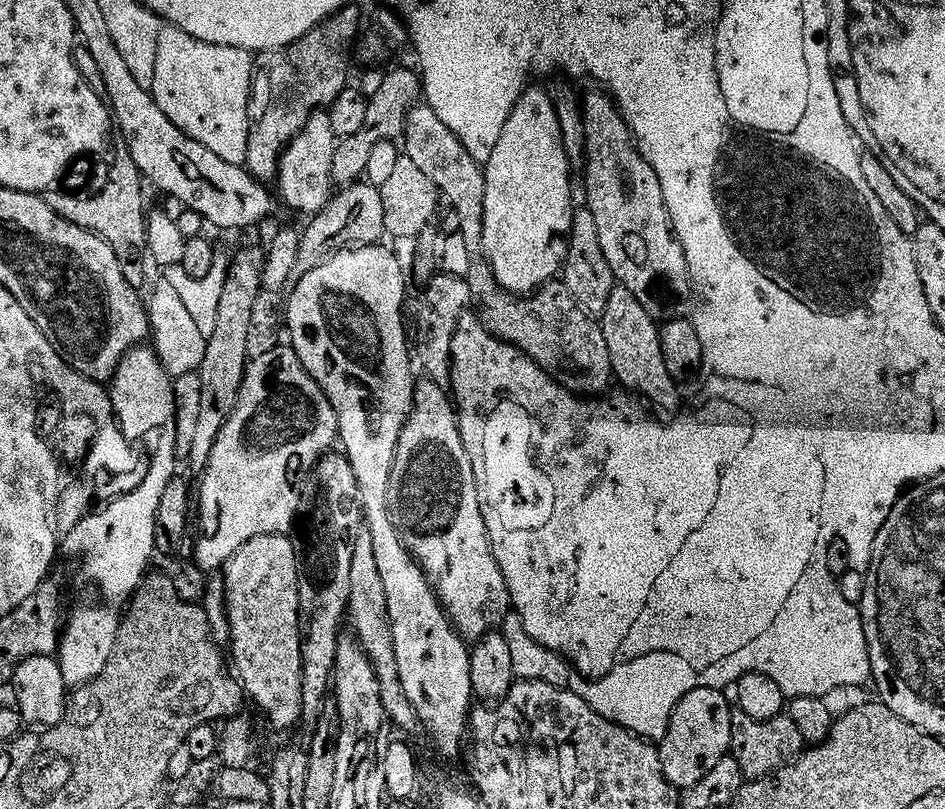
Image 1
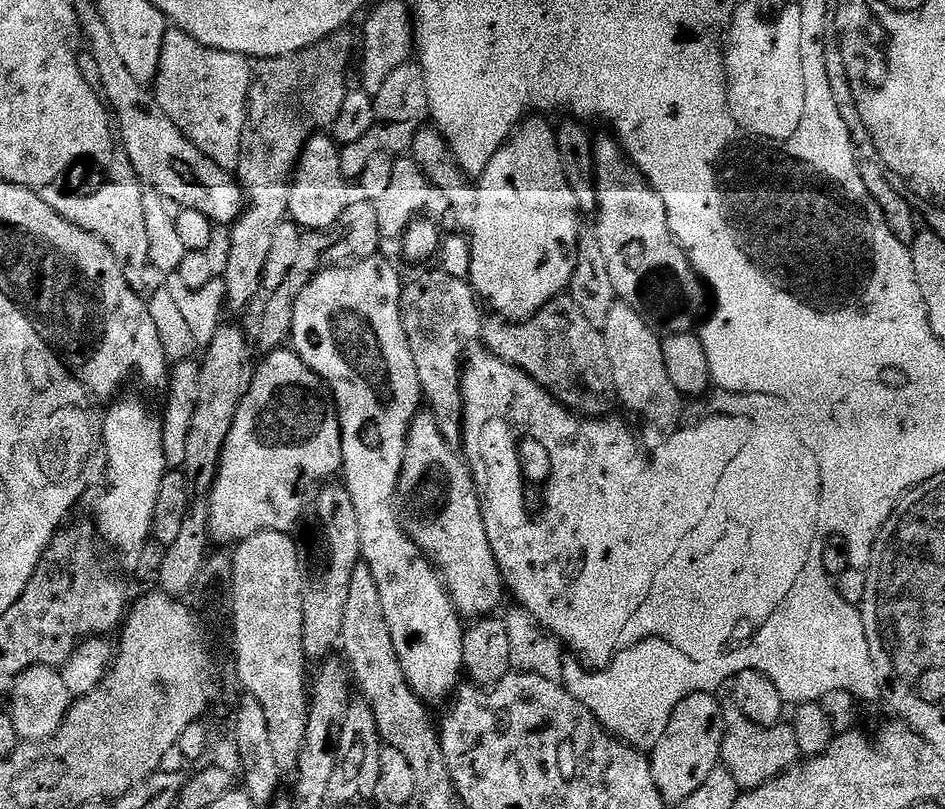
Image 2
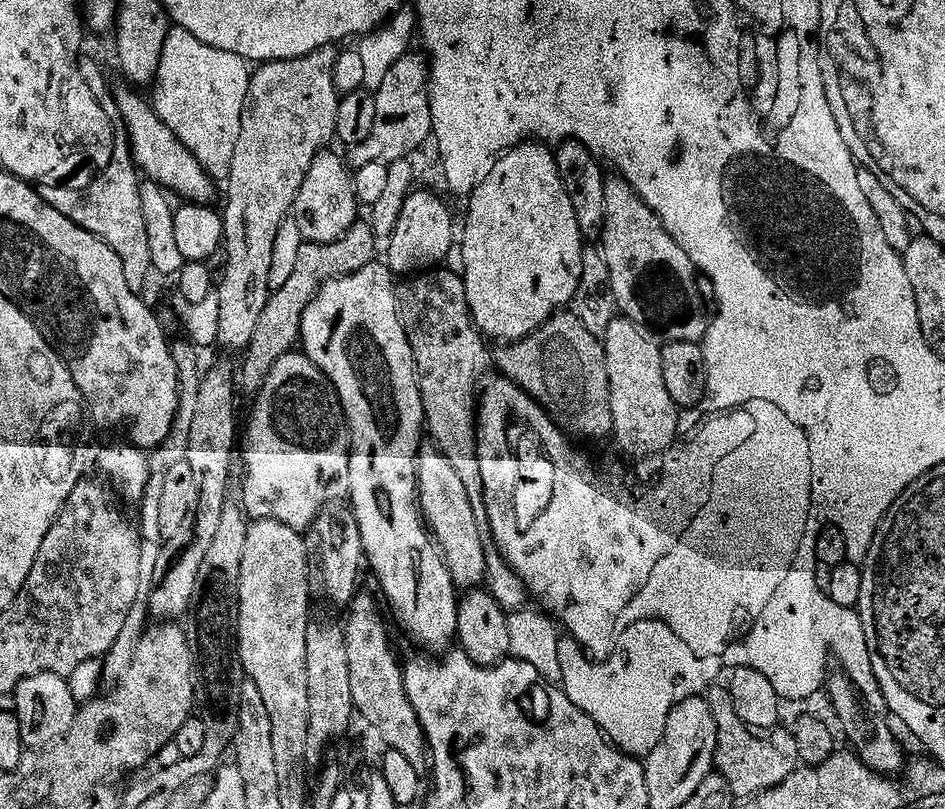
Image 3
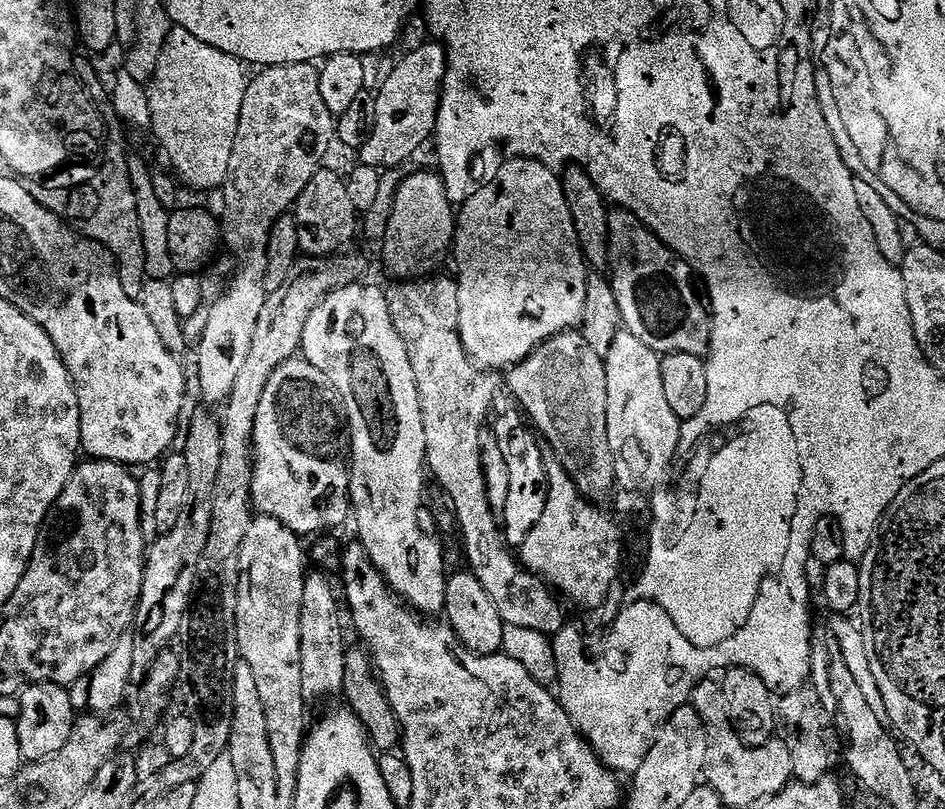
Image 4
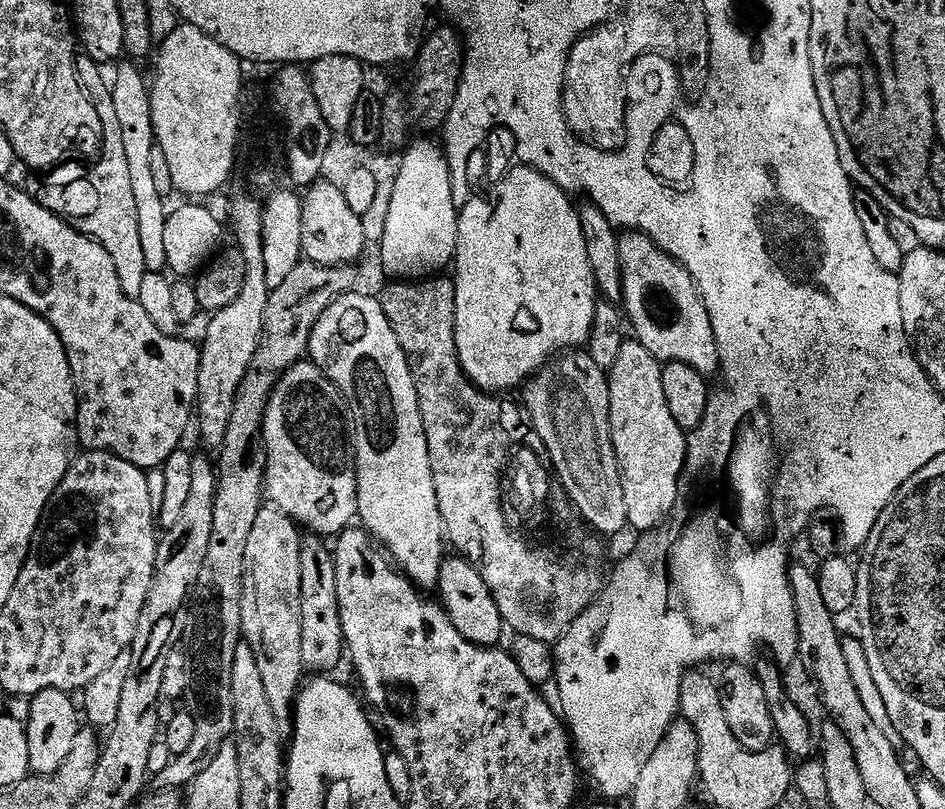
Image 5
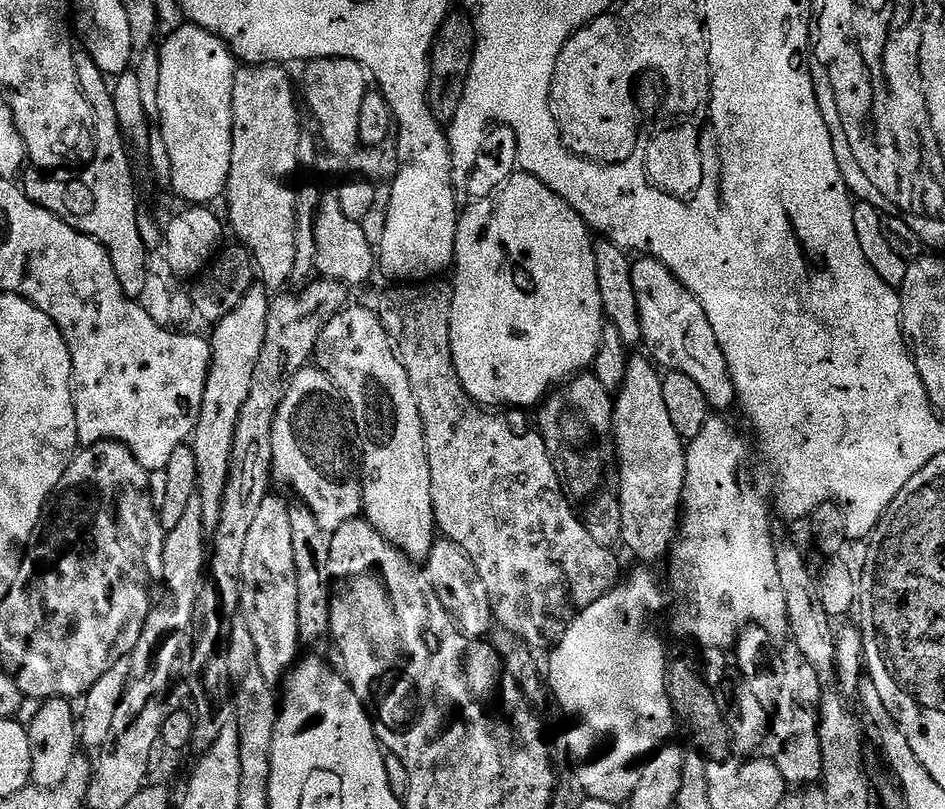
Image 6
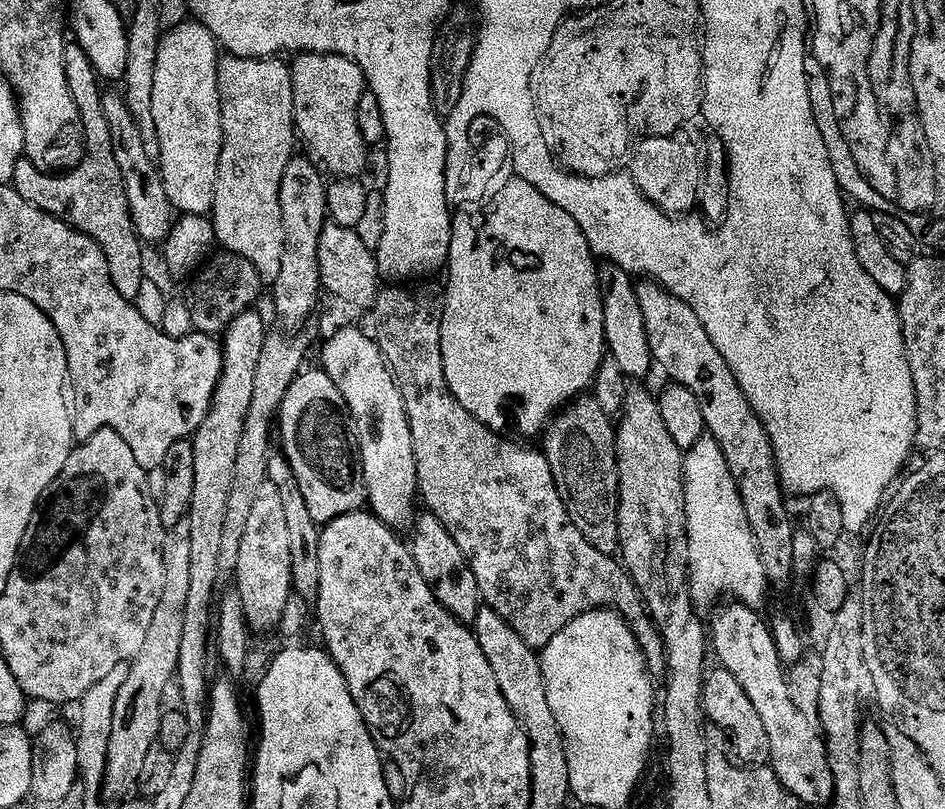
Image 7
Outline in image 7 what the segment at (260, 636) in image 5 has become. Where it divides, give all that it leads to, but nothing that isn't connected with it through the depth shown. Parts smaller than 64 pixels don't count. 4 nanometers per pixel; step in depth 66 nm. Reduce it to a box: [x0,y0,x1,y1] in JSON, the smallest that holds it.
[234,483,294,634]

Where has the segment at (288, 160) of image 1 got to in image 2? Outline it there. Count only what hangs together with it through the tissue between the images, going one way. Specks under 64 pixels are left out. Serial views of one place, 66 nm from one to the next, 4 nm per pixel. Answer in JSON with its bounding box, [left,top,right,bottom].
[288,134,350,232]

